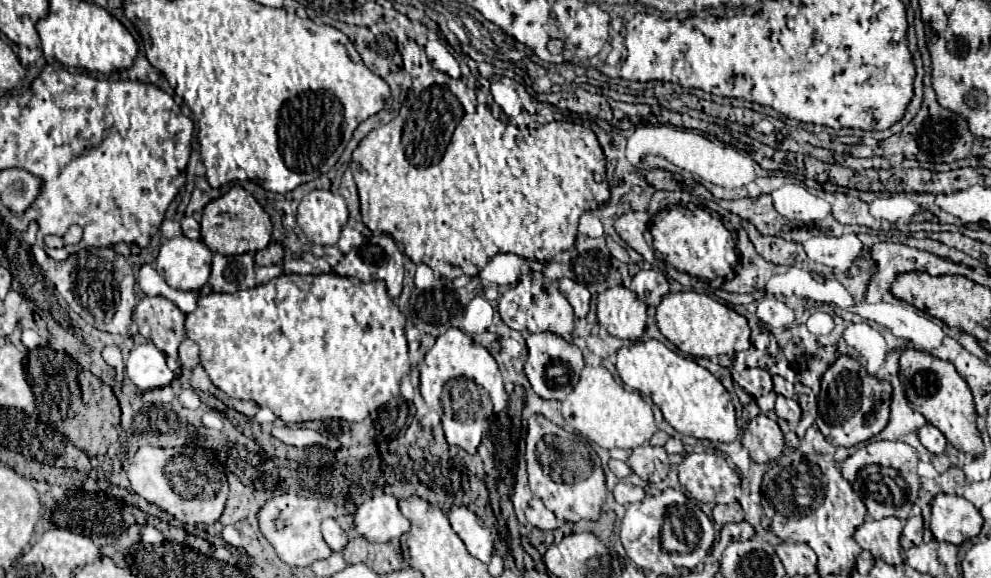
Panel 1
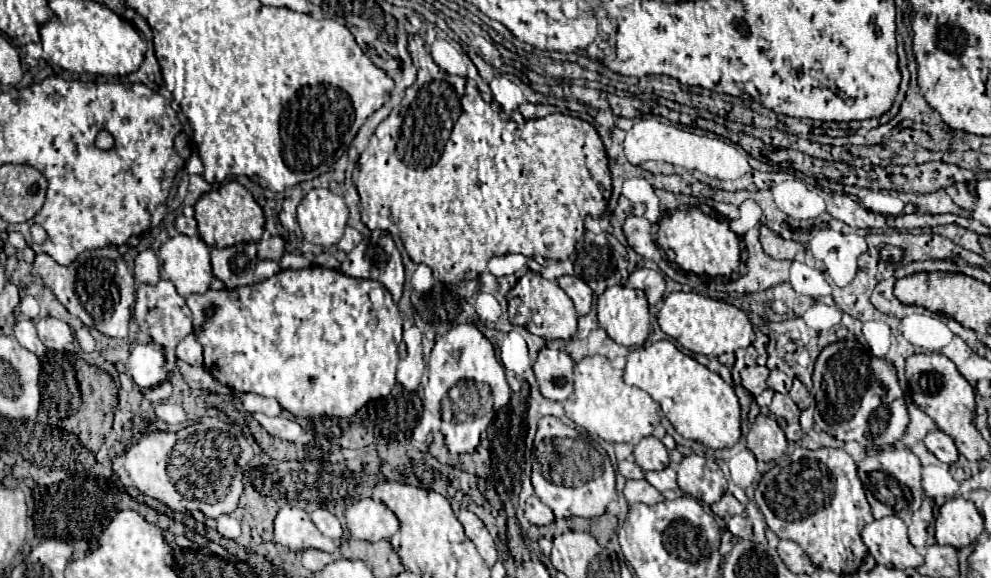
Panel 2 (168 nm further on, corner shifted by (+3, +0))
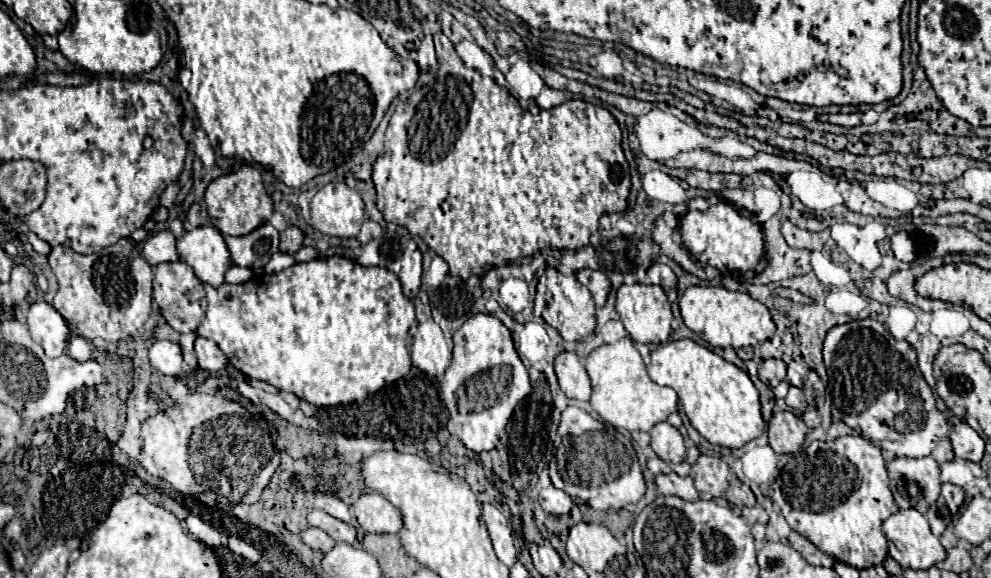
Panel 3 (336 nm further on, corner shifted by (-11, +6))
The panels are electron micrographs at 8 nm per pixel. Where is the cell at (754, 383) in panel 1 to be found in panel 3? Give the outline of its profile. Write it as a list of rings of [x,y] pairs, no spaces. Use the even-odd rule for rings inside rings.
[[[768,359],[759,364],[758,376],[760,380],[771,388],[776,387],[786,376],[787,366],[781,359]]]

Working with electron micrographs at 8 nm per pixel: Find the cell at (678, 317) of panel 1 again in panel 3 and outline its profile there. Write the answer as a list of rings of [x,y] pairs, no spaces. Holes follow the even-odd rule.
[[[688,287],[680,297],[680,315],[688,329],[692,329],[700,339],[712,347],[754,347],[760,341],[766,341],[774,335],[776,325],[770,317],[770,311],[748,293],[728,291],[724,287]]]

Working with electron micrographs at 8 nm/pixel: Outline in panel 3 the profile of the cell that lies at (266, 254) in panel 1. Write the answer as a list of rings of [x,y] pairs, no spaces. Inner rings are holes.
[[[286,227],[286,231],[280,233],[280,251],[294,255],[302,247],[302,231],[298,227]]]

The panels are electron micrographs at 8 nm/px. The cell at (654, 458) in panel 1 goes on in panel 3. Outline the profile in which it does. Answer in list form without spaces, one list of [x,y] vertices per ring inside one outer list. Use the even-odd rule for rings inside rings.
[[[670,423],[654,425],[650,435],[652,435],[650,447],[654,449],[654,453],[662,461],[666,461],[666,463],[682,463],[686,459],[684,439],[678,433],[678,429],[674,429]]]

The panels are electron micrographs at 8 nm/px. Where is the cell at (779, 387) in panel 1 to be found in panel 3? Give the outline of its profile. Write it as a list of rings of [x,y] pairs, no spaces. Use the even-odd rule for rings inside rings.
[[[791,361],[789,364],[787,364],[787,373],[785,381],[792,386],[802,388],[807,373],[808,373],[808,368],[806,368],[806,366],[799,364],[795,361]]]

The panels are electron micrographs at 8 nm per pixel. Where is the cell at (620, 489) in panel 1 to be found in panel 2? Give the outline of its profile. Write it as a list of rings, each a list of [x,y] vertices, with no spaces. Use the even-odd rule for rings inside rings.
[[[646,479],[642,481],[628,481],[624,487],[624,495],[628,503],[646,503],[646,505],[656,505],[664,501],[664,495],[654,489]]]

